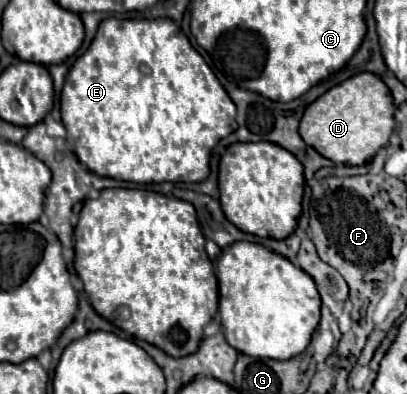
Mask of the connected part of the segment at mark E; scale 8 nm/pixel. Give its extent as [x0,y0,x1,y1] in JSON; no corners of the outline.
[61,18,235,184]

